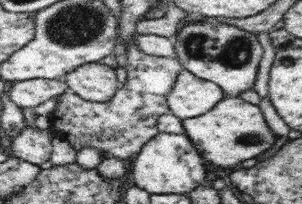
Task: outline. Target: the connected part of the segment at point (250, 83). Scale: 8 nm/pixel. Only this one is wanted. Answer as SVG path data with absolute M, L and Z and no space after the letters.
M194 21L177 32L174 43L182 68L194 73L195 77L218 85L224 97L240 97L243 92L253 90L258 64L264 52L258 36L220 21Z

